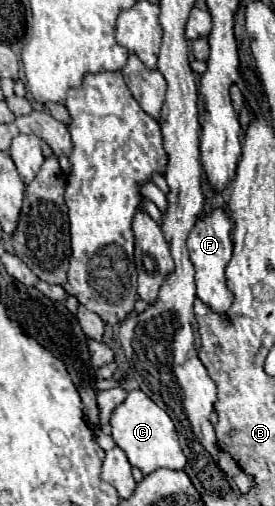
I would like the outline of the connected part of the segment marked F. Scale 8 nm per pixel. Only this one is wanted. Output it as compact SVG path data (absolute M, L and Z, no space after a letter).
M215 210L209 216L197 220L197 224L193 226L189 240L187 240L189 258L195 266L197 298L203 304L207 304L213 312L221 314L225 320L229 320L229 308L233 304L233 294L231 294L231 290L227 286L227 278L225 278L225 266L231 260L231 252L233 252L231 228L233 228L233 222L231 222L229 214L225 210Z

